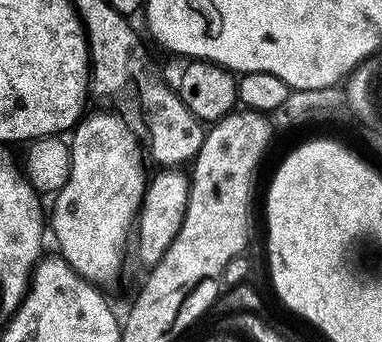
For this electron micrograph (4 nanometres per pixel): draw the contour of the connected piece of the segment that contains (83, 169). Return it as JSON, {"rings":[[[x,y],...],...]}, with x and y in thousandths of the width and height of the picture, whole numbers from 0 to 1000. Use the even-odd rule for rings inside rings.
{"rings":[[[246,330],[191,380],[186,433],[186,518],[178,538],[149,567],[152,591],[136,623],[136,693],[162,713],[157,749],[212,810],[249,839],[280,839],[319,798],[330,775],[330,725],[343,725],[356,681],[356,649],[372,602],[382,596],[387,459],[374,415],[351,377],[319,342],[298,330]]]}

